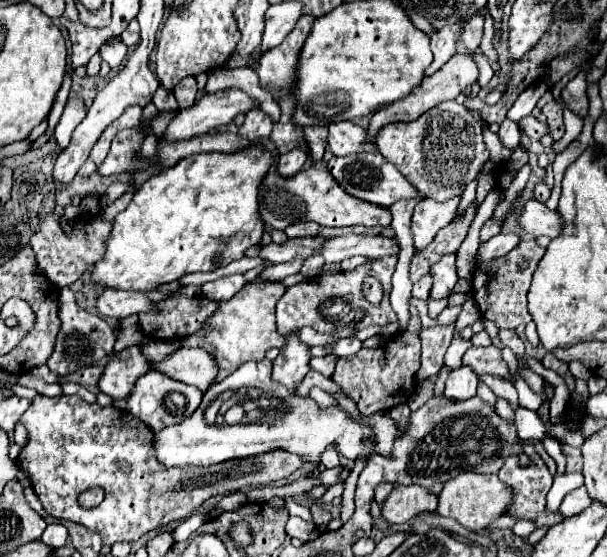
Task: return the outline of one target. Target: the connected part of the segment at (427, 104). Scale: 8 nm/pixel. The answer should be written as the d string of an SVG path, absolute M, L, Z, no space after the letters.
M455 53L437 73L433 73L431 77L425 77L421 81L421 87L417 91L413 91L413 95L407 95L405 99L401 99L401 103L391 103L391 105L385 105L381 107L379 111L375 111L369 119L369 129L367 129L367 135L369 135L369 143L373 141L373 137L389 123L397 123L397 121L415 121L419 115L423 115L425 111L429 111L431 107L435 107L437 103L443 103L443 101L449 101L449 99L455 99L467 85L473 85L477 81L477 65L471 57L467 55L461 55L461 53Z

